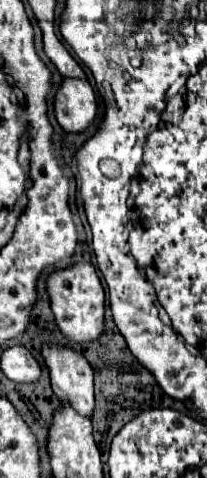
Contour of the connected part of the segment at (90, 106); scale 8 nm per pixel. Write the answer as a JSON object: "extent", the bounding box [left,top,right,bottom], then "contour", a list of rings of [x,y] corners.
{"extent":[55,78,97,134],"contour":[[[65,78],[55,96],[55,118],[65,132],[79,134],[97,118],[95,90],[87,80]]]}

